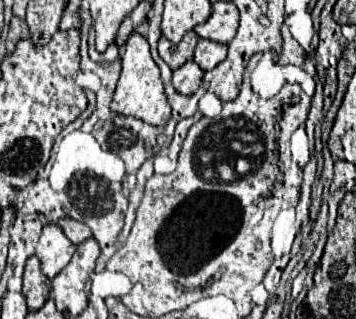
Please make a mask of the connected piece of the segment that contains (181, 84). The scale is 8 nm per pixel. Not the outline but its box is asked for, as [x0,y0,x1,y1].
[173,60,203,94]

